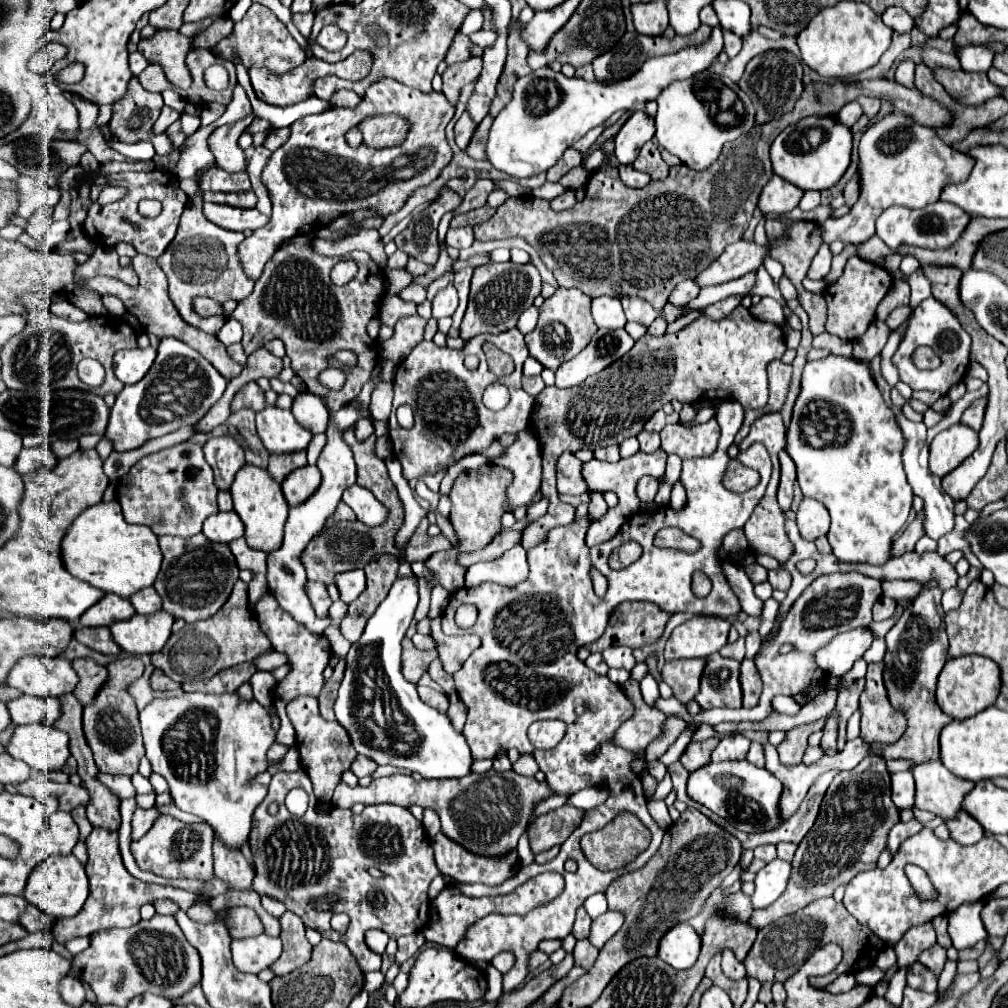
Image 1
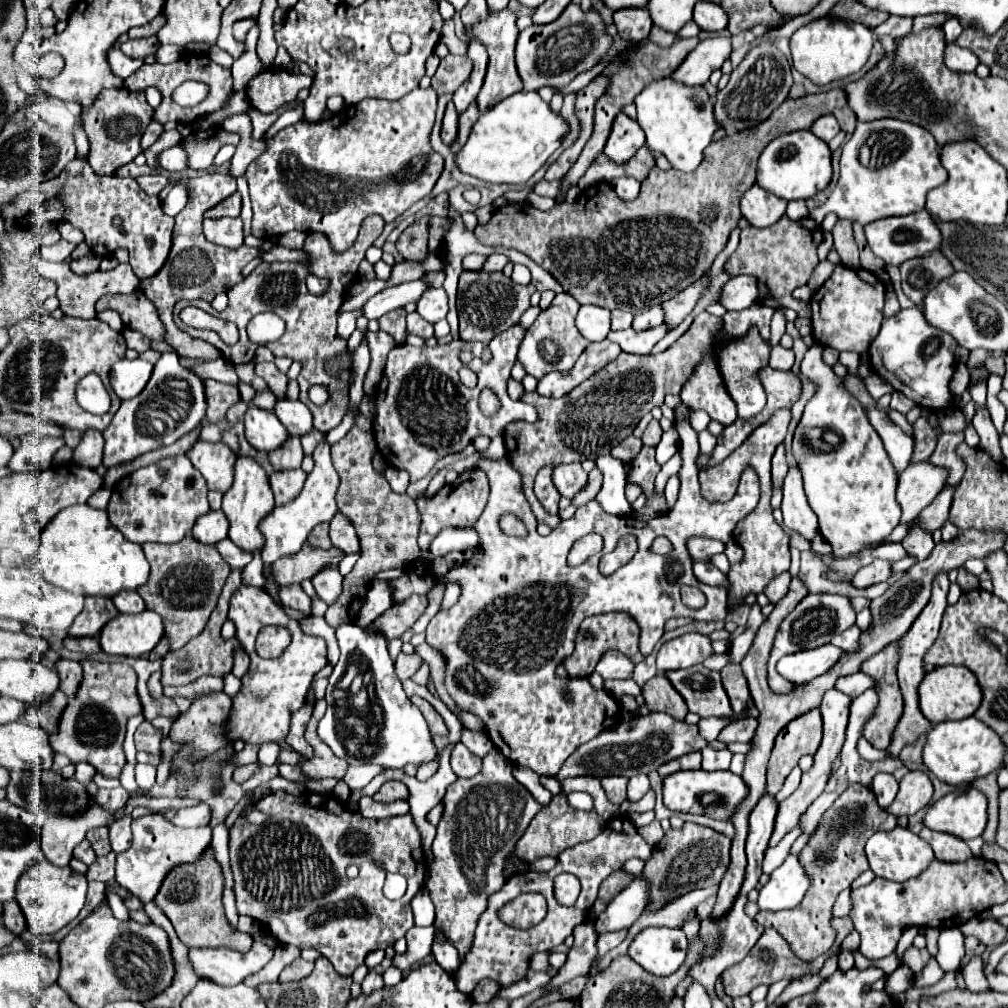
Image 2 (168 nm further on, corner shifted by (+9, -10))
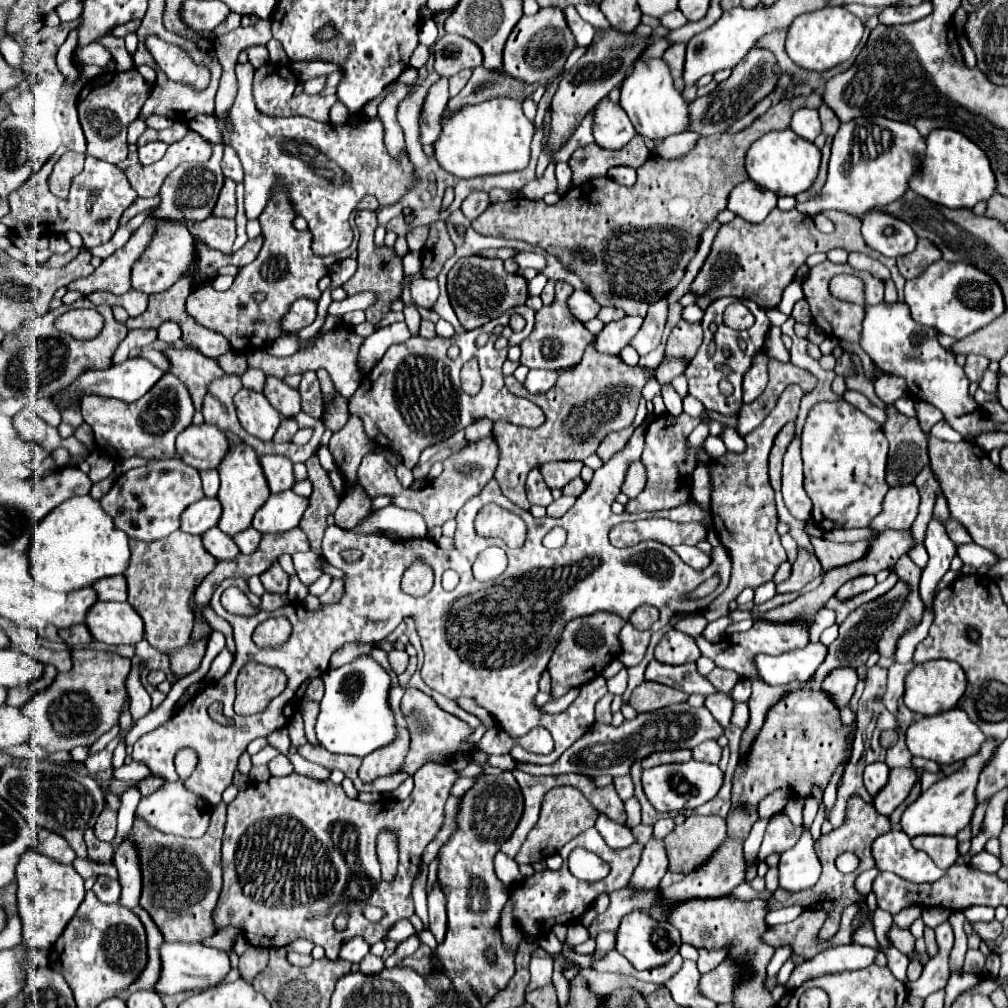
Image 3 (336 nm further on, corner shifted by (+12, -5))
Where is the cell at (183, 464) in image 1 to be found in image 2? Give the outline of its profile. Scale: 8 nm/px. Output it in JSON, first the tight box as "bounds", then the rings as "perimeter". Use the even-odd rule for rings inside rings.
{"bounds":[108,456,210,544],"perimeter":[[[174,456],[154,462],[146,468],[132,472],[122,484],[122,492],[114,492],[108,504],[110,522],[124,534],[126,540],[144,544],[144,542],[180,542],[188,532],[192,532],[194,522],[210,512],[206,500],[208,488],[194,470],[188,456]]]}

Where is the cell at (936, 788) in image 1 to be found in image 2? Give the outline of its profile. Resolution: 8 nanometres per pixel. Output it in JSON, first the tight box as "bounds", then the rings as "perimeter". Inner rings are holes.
{"bounds":[886,770,934,816],"perimeter":[[[910,770],[900,780],[900,792],[896,800],[886,808],[894,816],[914,816],[918,810],[926,808],[932,802],[934,786],[926,772]]]}

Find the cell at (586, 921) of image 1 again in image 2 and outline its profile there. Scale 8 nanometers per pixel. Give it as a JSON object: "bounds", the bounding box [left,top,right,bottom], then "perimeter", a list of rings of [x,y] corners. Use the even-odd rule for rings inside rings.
{"bounds":[542,922,596,988],"perimeter":[[[592,922],[586,924],[578,924],[573,930],[574,946],[568,952],[568,960],[566,964],[558,970],[558,974],[542,988],[558,988],[560,984],[576,978],[576,976],[584,976],[590,972],[590,964],[596,956],[596,930]]]}

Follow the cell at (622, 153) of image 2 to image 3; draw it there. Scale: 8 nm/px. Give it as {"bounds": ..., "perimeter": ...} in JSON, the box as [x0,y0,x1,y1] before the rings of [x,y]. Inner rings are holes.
{"bounds":[593,99,635,149],"perimeter":[[[601,99],[595,105],[593,137],[599,147],[621,149],[631,141],[633,135],[635,135],[635,129],[627,113],[621,109],[621,105],[613,103],[611,99]]]}

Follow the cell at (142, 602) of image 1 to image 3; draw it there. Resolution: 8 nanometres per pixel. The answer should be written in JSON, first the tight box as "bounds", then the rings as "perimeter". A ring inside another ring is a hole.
{"bounds":[93,575,127,601],"perimeter":[[[123,575],[103,577],[93,585],[93,589],[97,589],[99,601],[127,601],[127,581]]]}

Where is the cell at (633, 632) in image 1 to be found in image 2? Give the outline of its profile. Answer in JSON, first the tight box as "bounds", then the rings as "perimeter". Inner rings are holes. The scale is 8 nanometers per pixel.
{"bounds":[564,612,644,676],"perimeter":[[[610,612],[610,614],[602,614],[602,616],[590,616],[580,624],[578,636],[576,636],[576,650],[572,656],[568,656],[564,660],[566,670],[570,676],[590,676],[594,672],[594,666],[598,664],[598,660],[602,658],[604,652],[608,650],[620,650],[624,652],[634,664],[644,660],[644,654],[638,648],[638,638],[640,638],[640,630],[638,624],[634,622],[634,618],[630,618],[630,614],[626,612]]]}

